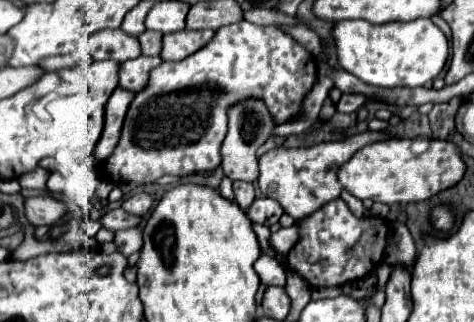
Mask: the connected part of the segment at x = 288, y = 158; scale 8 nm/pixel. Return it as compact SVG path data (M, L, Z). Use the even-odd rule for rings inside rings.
M365 131L361 135L337 139L337 141L323 141L315 143L309 147L277 147L267 151L265 155L259 157L259 189L265 197L275 199L281 203L285 213L289 213L293 219L303 219L317 211L321 205L327 201L333 201L341 195L341 185L337 181L337 167L345 163L355 151L365 147L369 141L379 141L385 139L387 135L375 133L375 131Z

